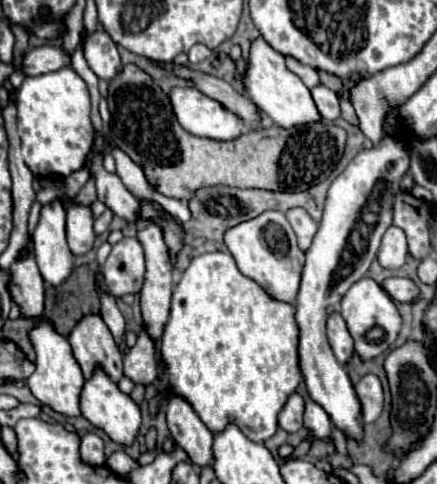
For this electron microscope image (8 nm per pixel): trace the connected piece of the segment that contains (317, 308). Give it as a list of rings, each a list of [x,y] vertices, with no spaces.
[[[385,136],[381,144],[373,146],[371,150],[363,150],[359,152],[349,166],[345,168],[345,172],[335,178],[335,182],[331,184],[329,192],[327,192],[327,202],[325,202],[325,210],[323,210],[323,220],[319,224],[319,232],[313,238],[311,248],[305,252],[307,262],[303,268],[303,278],[301,278],[301,288],[299,288],[299,296],[295,302],[295,320],[299,324],[299,368],[309,392],[309,398],[313,402],[317,402],[331,418],[331,422],[351,440],[355,440],[357,444],[363,442],[363,424],[361,424],[361,404],[359,398],[355,394],[355,388],[349,380],[349,374],[345,372],[345,368],[335,360],[335,354],[331,352],[331,346],[327,342],[325,336],[325,322],[327,322],[327,310],[329,308],[337,308],[337,304],[341,302],[343,294],[349,290],[351,284],[355,284],[357,280],[361,280],[365,276],[365,272],[369,270],[377,248],[381,244],[381,238],[385,234],[385,230],[391,226],[391,218],[393,218],[393,198],[399,192],[399,182],[401,176],[409,172],[409,154],[407,154],[407,146],[395,138]]]

